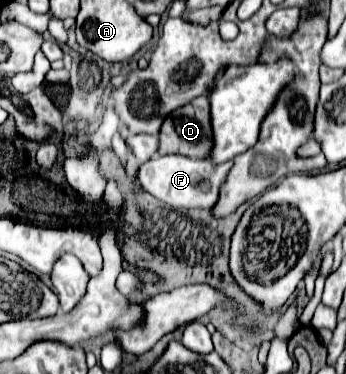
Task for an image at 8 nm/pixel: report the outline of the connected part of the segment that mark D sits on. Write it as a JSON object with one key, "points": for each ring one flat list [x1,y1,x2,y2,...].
{"points":[[197,97,185,107,167,115,159,141,159,155,181,153,187,157,209,159,209,151,213,149,209,99]]}

